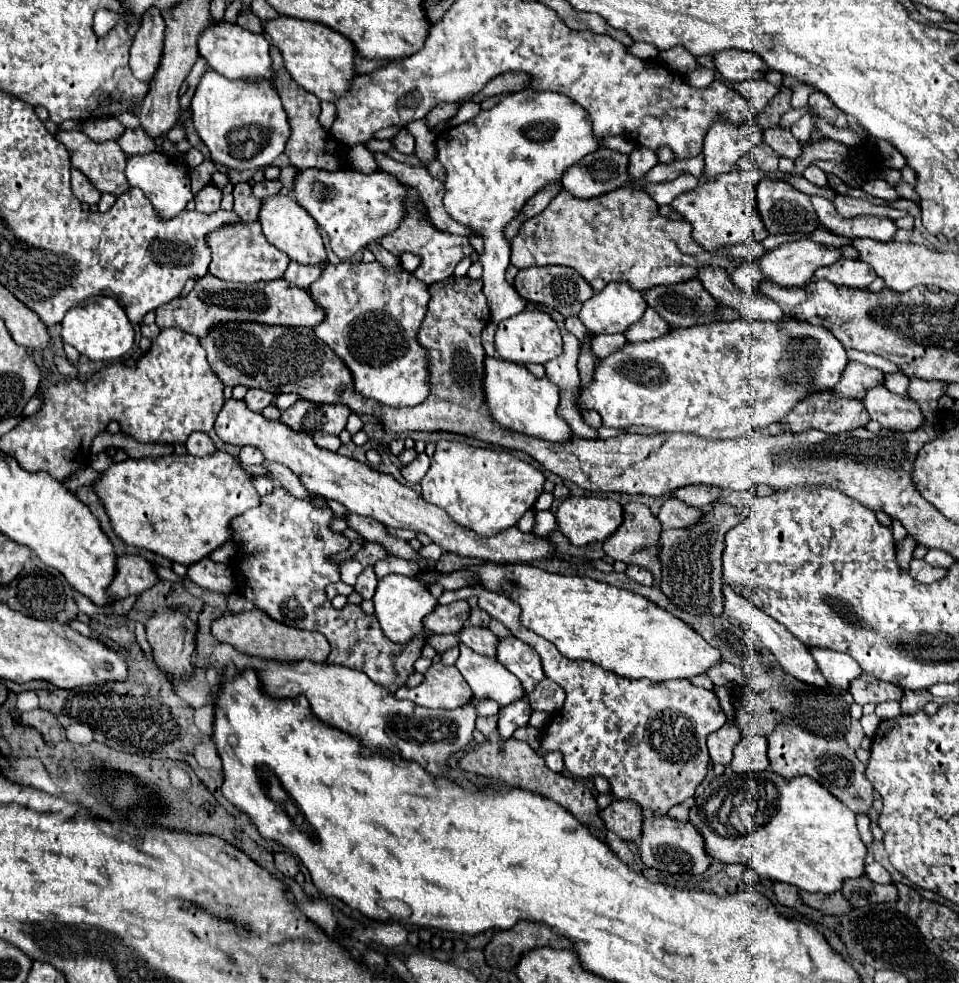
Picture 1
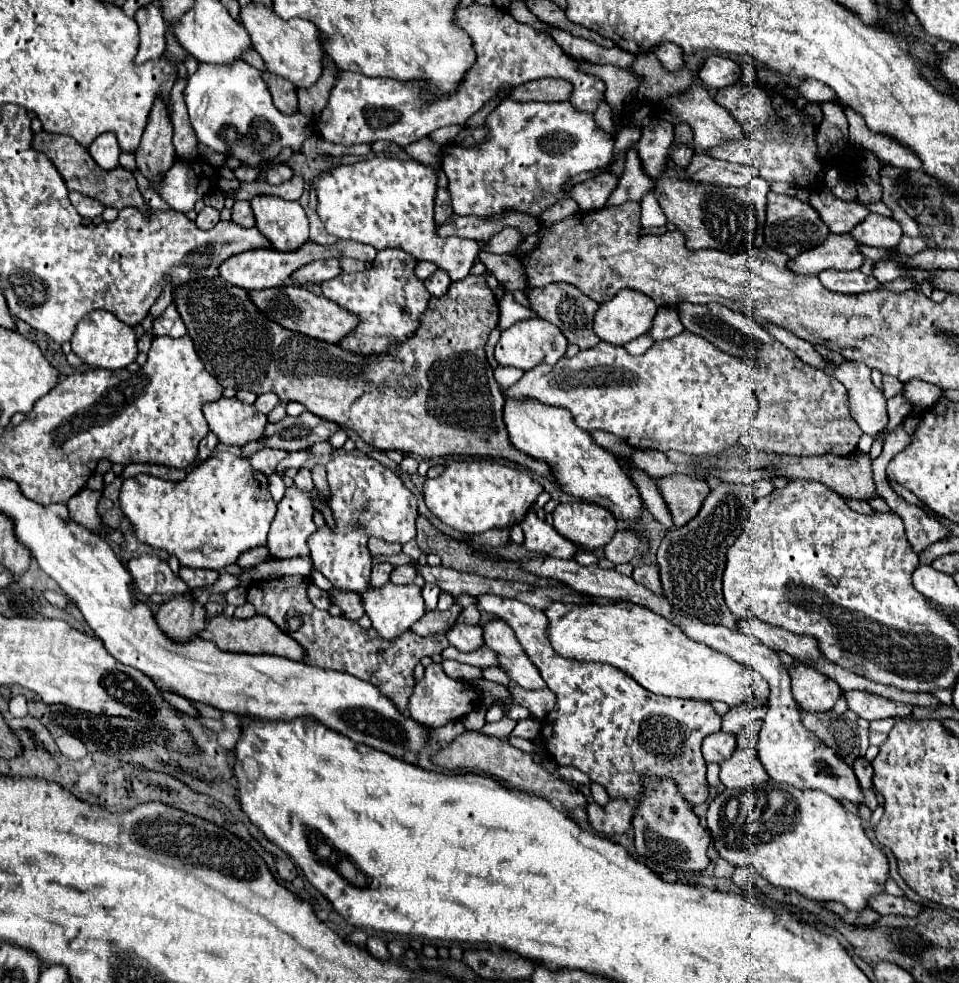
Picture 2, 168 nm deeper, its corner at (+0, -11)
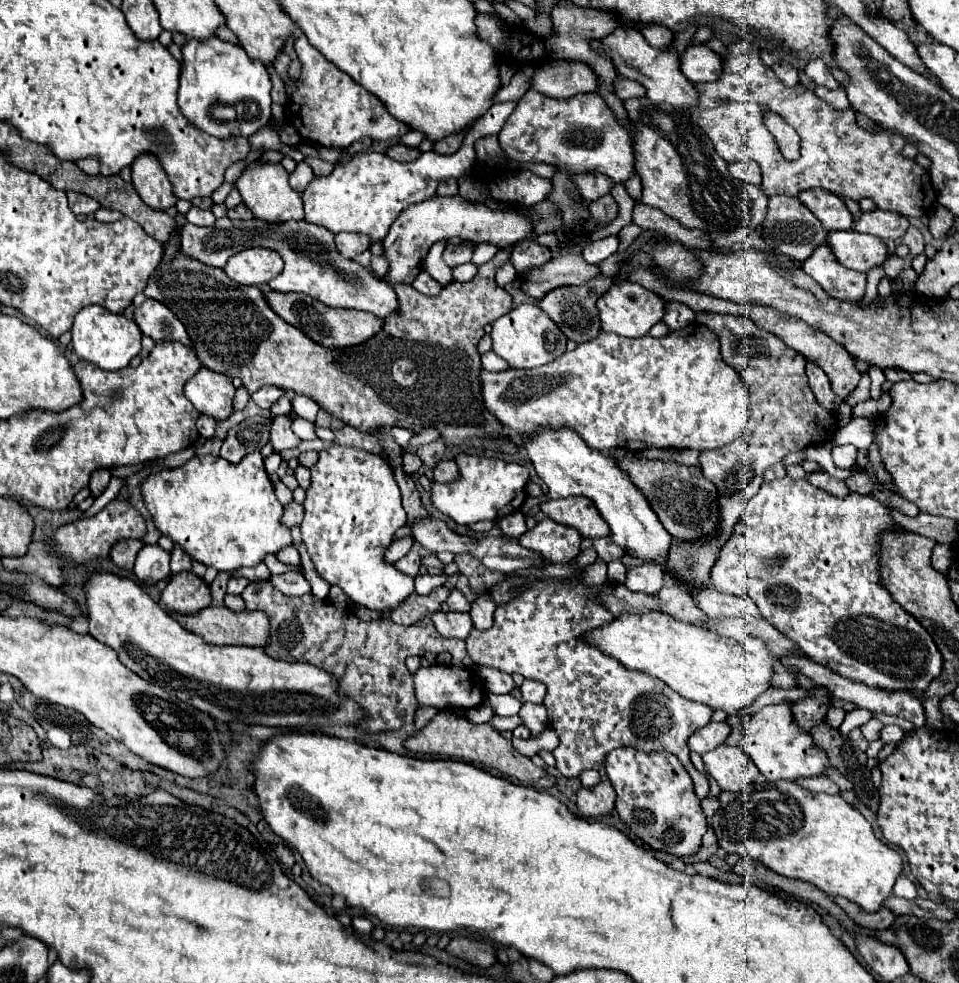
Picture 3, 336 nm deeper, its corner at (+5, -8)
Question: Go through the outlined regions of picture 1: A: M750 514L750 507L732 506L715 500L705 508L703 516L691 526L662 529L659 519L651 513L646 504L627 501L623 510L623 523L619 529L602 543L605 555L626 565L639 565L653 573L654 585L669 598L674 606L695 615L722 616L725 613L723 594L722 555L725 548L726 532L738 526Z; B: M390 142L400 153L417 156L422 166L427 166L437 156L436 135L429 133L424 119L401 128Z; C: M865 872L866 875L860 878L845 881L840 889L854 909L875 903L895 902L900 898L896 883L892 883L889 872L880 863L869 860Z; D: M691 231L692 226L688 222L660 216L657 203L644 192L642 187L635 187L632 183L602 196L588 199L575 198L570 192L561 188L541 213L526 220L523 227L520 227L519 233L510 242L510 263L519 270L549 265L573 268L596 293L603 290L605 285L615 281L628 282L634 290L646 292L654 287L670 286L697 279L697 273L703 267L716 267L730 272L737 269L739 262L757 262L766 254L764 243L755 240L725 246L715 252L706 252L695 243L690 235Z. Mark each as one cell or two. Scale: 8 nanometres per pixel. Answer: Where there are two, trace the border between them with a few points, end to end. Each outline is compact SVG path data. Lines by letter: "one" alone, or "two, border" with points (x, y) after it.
A: two, border (662, 529), (659, 533), (658, 542), (660, 563), (658, 584)
B: two, border (406, 126), (415, 141), (414, 153)
C: two, border (866, 874), (876, 883), (891, 883)
D: one

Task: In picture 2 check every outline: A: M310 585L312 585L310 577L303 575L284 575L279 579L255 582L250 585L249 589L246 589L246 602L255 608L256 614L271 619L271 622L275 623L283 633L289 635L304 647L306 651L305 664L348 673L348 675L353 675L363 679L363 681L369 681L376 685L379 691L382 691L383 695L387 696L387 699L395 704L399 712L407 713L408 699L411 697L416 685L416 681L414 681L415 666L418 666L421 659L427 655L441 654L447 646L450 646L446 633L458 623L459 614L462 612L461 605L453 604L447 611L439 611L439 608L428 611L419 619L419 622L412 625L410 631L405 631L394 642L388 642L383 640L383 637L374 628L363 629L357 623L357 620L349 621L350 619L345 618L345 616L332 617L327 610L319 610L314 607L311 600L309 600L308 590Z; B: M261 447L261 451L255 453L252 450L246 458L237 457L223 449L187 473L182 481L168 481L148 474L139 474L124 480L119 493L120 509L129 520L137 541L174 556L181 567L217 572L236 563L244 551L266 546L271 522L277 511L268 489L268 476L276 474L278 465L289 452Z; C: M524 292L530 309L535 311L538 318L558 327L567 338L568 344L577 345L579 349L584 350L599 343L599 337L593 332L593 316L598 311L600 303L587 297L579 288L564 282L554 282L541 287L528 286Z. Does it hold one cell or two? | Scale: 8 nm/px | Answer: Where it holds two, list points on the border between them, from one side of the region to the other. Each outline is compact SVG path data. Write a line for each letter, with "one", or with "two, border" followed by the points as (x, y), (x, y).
A: two, border (410, 630), (423, 636), (438, 632), (445, 634)
B: two, border (246, 458), (248, 464), (253, 469), (267, 476)
C: one

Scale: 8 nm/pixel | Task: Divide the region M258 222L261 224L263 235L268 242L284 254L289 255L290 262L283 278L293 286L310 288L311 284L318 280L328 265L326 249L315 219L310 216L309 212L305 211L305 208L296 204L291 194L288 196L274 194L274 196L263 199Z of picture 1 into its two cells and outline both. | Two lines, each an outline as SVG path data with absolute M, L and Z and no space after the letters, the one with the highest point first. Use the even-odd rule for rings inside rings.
M274 194L274 196L263 199L258 222L261 224L263 235L265 235L268 242L284 254L288 254L290 261L312 265L320 264L328 258L321 239L322 236L319 234L318 224L309 212L305 211L305 208L296 204L291 194L288 196Z
M327 260L320 264L299 264L295 261L290 261L285 270L283 278L293 286L299 288L310 288L315 280L323 274L324 269L328 265Z

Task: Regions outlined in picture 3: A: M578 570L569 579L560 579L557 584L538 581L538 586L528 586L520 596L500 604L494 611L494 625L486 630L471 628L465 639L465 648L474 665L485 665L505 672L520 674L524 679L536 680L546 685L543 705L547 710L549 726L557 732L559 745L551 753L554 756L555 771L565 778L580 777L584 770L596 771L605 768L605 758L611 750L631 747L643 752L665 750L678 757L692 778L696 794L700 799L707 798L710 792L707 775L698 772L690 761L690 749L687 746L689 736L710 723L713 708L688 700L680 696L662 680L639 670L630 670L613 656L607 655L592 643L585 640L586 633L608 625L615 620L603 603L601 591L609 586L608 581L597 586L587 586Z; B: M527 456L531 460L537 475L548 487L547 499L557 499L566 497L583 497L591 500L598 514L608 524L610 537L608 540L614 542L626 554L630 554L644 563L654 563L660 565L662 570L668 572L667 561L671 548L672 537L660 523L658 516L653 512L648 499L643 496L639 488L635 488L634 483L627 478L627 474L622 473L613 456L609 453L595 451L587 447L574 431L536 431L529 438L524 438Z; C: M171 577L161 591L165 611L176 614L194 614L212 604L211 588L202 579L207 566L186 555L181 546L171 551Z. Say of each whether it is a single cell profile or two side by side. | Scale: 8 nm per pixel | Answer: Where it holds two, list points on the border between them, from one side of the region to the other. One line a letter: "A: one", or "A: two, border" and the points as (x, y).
A: one
B: one
C: two, border (171, 575), (178, 571), (189, 570), (201, 577)

